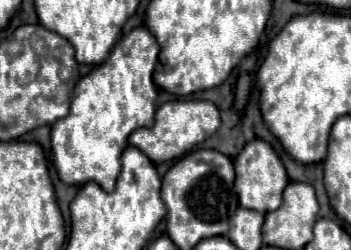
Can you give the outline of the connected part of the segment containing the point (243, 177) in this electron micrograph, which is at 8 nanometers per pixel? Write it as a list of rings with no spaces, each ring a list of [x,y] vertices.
[[[252,140],[244,146],[244,150],[234,158],[235,181],[234,190],[238,194],[240,206],[256,212],[272,212],[282,204],[282,192],[288,184],[288,174],[278,154],[264,140]]]

